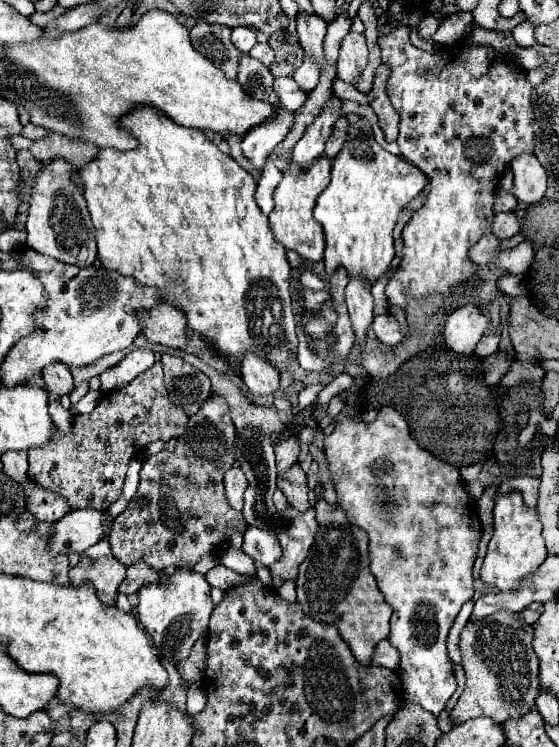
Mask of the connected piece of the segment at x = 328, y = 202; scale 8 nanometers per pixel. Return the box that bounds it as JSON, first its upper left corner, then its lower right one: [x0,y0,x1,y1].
[315,119,427,287]

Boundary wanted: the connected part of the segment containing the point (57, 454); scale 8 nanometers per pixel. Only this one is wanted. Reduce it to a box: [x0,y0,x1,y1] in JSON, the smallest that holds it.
[29,361,187,511]

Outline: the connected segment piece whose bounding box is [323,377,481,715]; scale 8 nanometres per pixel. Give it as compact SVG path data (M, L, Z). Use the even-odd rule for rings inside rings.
M367 377L355 379L355 385L347 389L347 405L351 405L353 411L349 415L337 417L333 433L325 437L323 451L329 465L331 483L337 491L337 503L345 511L349 523L361 527L367 533L371 573L377 579L379 591L393 607L389 641L401 653L401 665L397 673L403 683L403 699L407 703L421 705L433 715L439 715L457 687L445 639L461 605L473 597L471 569L481 537L477 503L465 491L459 469L419 447L419 443L409 433L407 421L393 407L383 407L377 419L371 423L361 419L359 395L365 383Z

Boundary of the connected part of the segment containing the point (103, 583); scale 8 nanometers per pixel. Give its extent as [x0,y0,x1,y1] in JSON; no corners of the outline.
[69,557,127,605]

